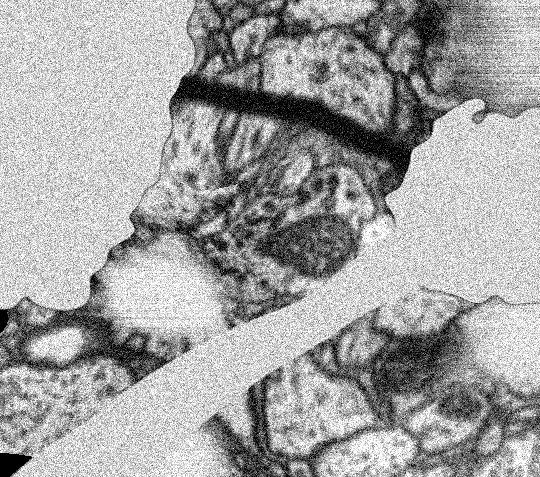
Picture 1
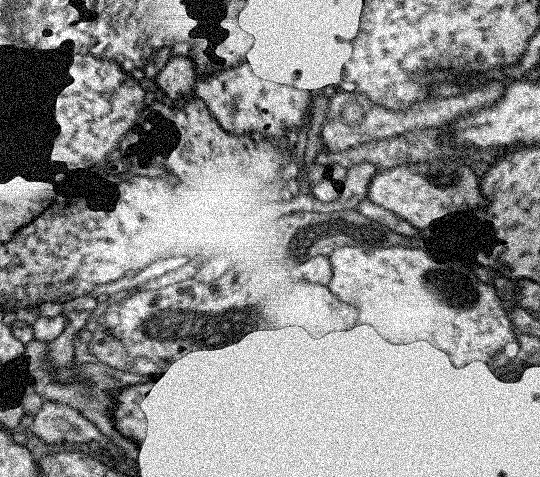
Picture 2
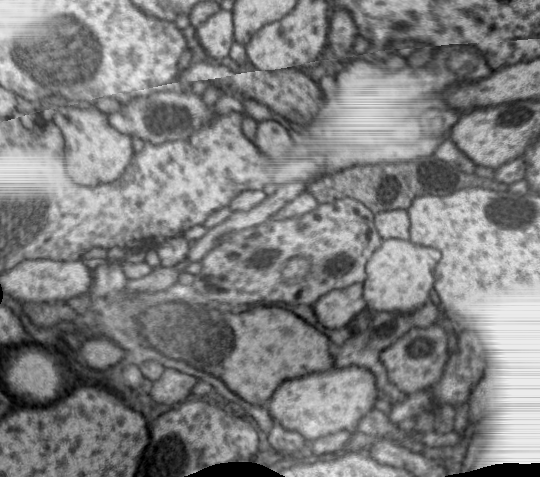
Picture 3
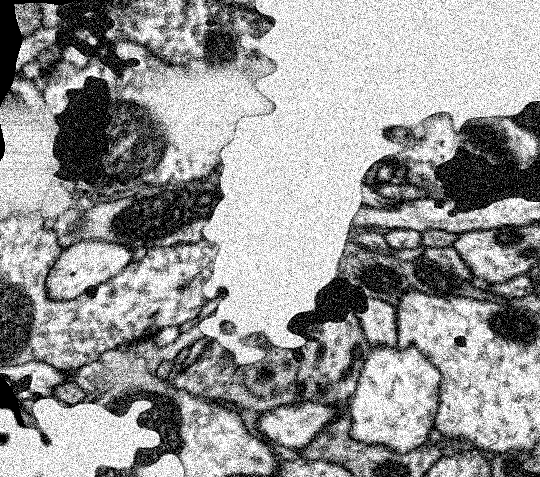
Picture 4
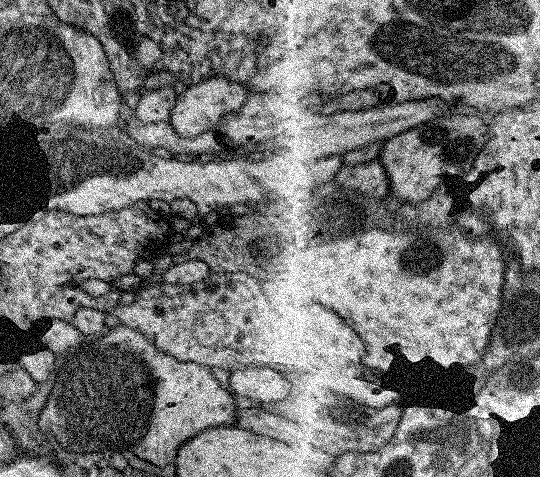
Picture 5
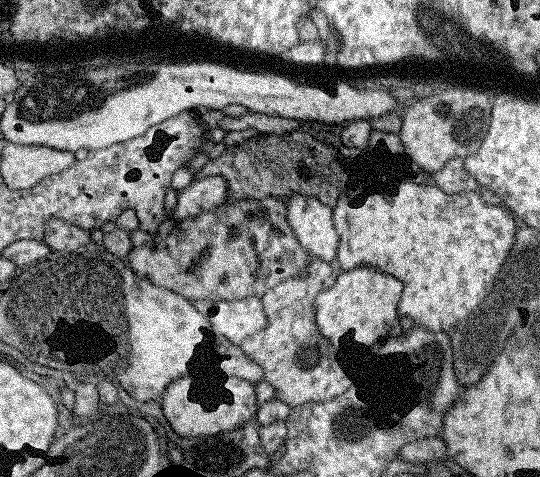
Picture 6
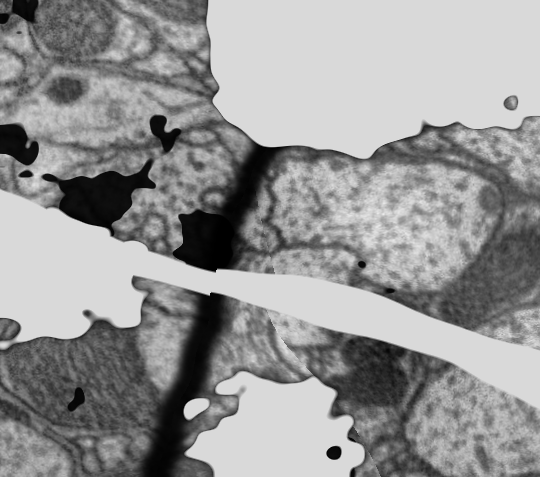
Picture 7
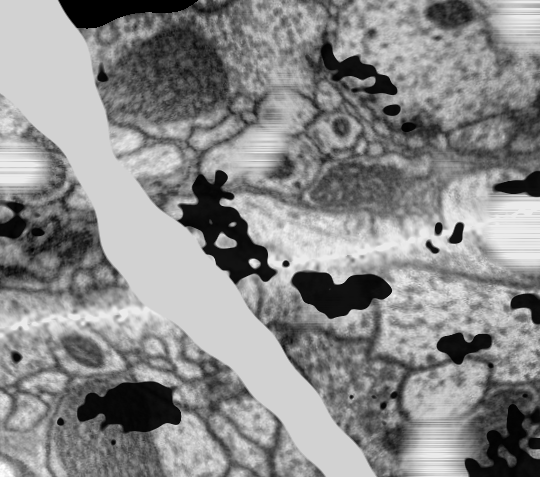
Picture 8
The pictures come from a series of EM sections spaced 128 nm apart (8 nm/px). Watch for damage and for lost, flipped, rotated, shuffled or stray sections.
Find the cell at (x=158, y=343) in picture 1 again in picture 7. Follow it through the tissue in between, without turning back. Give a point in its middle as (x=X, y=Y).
(x=112, y=448)

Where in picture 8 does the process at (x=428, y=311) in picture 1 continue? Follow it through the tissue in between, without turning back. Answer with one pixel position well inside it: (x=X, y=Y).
(x=449, y=391)

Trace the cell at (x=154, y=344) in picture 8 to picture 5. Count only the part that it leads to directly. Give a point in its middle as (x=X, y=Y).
(x=96, y=288)

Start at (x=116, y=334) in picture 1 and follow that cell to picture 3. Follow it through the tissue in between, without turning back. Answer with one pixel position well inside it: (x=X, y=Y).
(x=133, y=378)

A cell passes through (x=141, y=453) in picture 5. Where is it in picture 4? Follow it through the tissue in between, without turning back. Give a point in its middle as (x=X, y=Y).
(x=190, y=446)

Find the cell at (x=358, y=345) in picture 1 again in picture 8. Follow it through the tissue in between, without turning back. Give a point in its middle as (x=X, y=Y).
(x=253, y=419)

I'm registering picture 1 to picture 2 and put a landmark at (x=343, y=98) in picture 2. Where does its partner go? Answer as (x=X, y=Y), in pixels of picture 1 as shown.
(x=407, y=93)

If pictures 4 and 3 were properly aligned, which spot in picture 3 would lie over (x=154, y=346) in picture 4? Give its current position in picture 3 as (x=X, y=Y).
(x=166, y=253)

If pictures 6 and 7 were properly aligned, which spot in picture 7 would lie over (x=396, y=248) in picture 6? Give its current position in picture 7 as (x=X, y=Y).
(x=349, y=218)

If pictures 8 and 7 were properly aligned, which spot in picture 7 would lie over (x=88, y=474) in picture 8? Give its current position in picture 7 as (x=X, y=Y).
(x=31, y=393)

